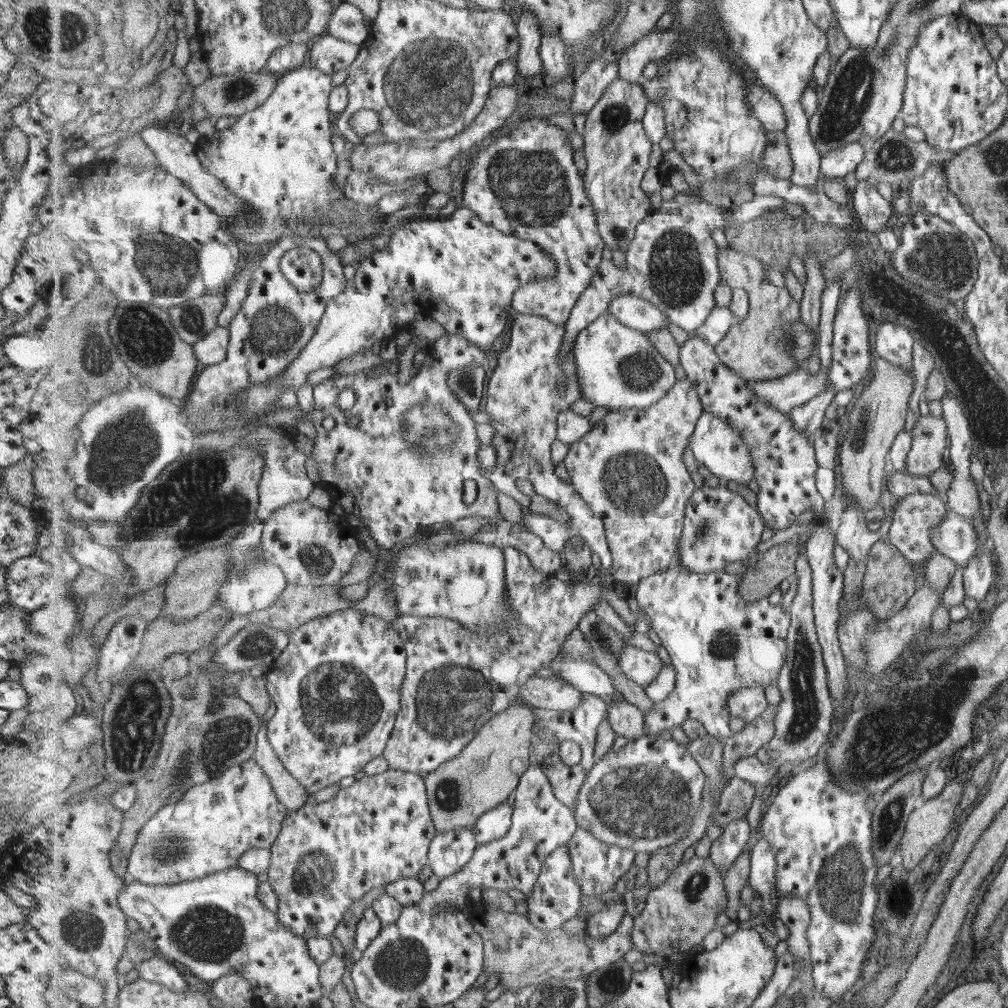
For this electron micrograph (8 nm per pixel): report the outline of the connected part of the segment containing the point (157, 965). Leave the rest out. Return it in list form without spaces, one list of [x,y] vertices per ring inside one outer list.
[[[155,953],[150,959],[137,963],[136,970],[139,978],[149,982],[161,983],[167,990],[186,993],[189,988],[177,966],[174,966],[173,963],[159,953]]]

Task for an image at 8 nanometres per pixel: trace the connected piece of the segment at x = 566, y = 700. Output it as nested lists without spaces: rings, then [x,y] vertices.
[[[533,675],[522,688],[522,692],[518,694],[516,700],[518,701],[519,697],[523,697],[524,701],[531,705],[533,708],[547,708],[553,710],[573,710],[584,702],[583,693],[580,690],[577,690],[571,683],[561,680],[561,679],[547,679],[541,676]]]

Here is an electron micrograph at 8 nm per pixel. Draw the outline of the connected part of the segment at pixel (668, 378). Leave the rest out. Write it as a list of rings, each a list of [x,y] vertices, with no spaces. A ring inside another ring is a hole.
[[[608,312],[578,335],[572,351],[575,353],[579,384],[584,390],[584,398],[591,400],[596,408],[603,407],[610,412],[621,409],[646,409],[657,404],[678,383],[674,366],[655,348],[649,336],[626,326]]]

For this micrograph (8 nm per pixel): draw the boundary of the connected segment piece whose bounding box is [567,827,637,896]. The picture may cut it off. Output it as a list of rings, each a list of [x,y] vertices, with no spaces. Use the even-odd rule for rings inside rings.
[[[577,828],[573,839],[567,844],[569,854],[573,860],[573,872],[577,877],[577,882],[581,885],[583,896],[599,896],[603,892],[609,892],[615,888],[619,878],[629,872],[633,866],[633,860],[637,858],[637,852],[632,849],[623,849],[612,843],[597,839],[588,830]]]

